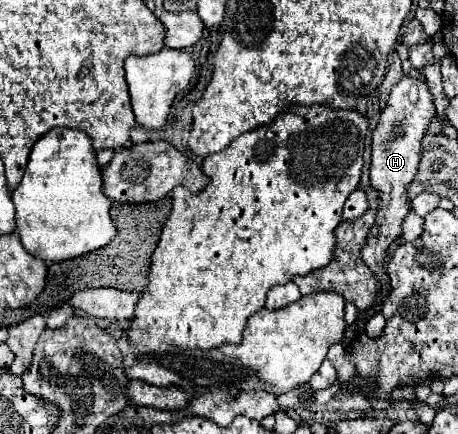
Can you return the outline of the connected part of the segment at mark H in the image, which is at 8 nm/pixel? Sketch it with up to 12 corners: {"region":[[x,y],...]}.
{"region":[[405,75],[371,139],[379,223],[363,261],[383,273],[411,203],[421,139],[435,117],[425,79]]}

